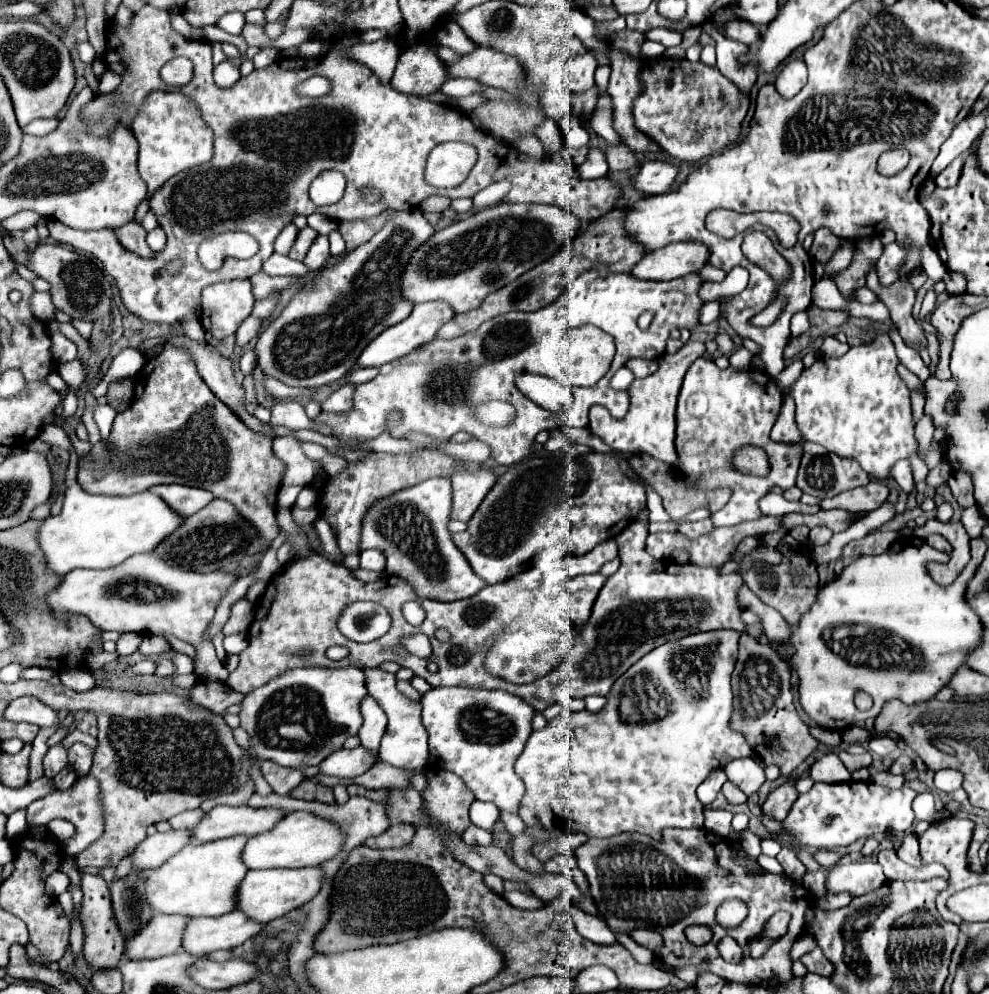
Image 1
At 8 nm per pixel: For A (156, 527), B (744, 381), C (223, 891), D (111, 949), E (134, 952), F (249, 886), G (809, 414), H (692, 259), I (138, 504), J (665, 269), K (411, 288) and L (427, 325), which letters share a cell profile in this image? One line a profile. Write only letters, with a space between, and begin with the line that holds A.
A I
B
C
D
E
F
G
H J
K
L

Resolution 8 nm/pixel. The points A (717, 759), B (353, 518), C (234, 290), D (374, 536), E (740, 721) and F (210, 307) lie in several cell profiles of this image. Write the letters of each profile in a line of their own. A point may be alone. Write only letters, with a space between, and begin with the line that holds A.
A
B
C F
D
E

